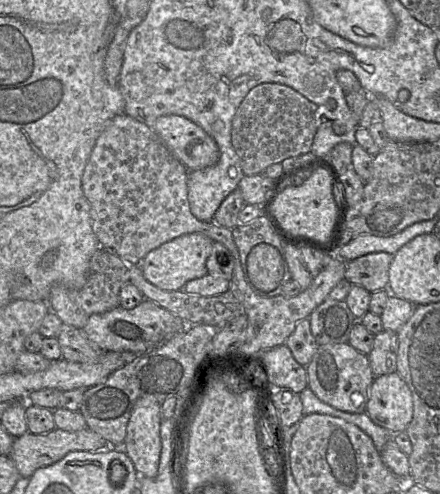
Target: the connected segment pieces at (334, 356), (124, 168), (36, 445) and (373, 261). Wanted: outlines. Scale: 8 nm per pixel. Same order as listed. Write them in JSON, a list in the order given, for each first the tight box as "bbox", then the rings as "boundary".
[{"bbox":[306,343,375,413],"boundary":[[[349,343],[318,346],[311,362],[306,366],[308,387],[323,402],[348,413],[366,412],[371,384],[375,378],[367,355]]]},{"bbox":[82,114,240,265],"boundary":[[[127,114],[115,116],[98,137],[82,176],[82,190],[90,204],[93,232],[102,248],[114,252],[127,264],[136,265],[150,251],[185,234],[201,233],[222,243],[235,259],[240,259],[232,229],[213,221],[200,221],[190,211],[187,196],[188,169],[161,142],[157,134],[144,123]]]},{"bbox":[9,428,108,478],"boundary":[[[55,428],[43,434],[27,432],[14,439],[9,457],[14,462],[21,477],[30,478],[33,473],[42,467],[54,464],[72,451],[102,451],[108,446],[107,440],[101,435],[85,428],[80,431],[70,432]]]},{"bbox":[345,252,393,293],"boundary":[[[377,252],[345,262],[345,279],[370,293],[388,289],[388,271],[392,259],[393,255]]]}]

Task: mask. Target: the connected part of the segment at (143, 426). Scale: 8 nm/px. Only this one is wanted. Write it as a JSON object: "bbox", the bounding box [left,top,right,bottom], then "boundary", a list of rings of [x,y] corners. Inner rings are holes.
{"bbox":[123,395,162,477],"boundary":[[[144,395],[136,401],[127,424],[123,450],[141,477],[157,476],[162,448],[161,422],[161,404],[153,395]]]}

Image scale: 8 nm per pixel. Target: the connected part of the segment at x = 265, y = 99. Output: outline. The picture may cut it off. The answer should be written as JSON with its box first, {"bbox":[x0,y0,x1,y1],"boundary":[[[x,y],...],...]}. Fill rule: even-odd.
{"bbox":[231,83,318,176],"boundary":[[[262,83],[245,96],[232,120],[231,142],[240,158],[245,176],[262,174],[270,165],[311,151],[317,129],[315,113],[318,105],[309,101],[292,87],[280,83]]]}

